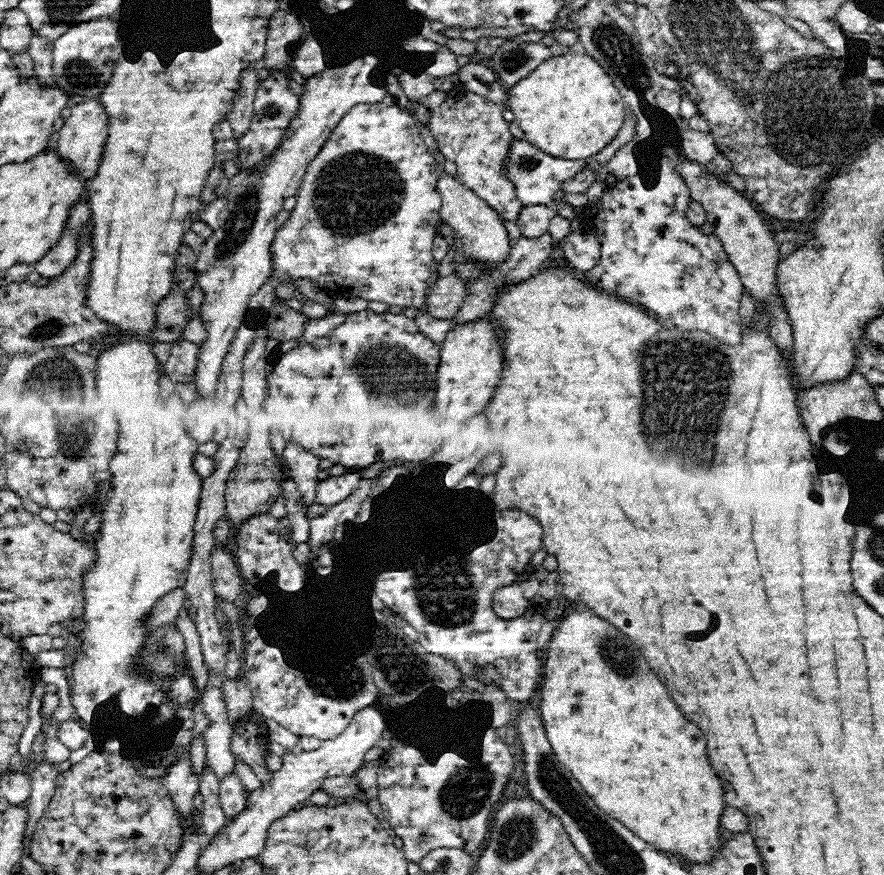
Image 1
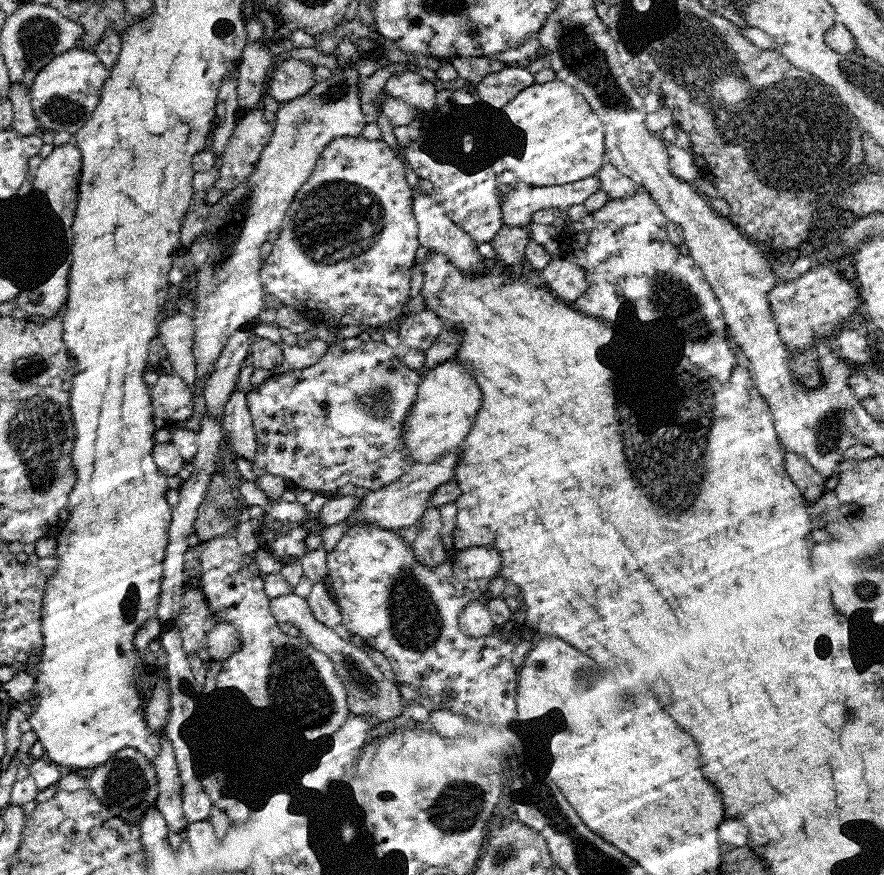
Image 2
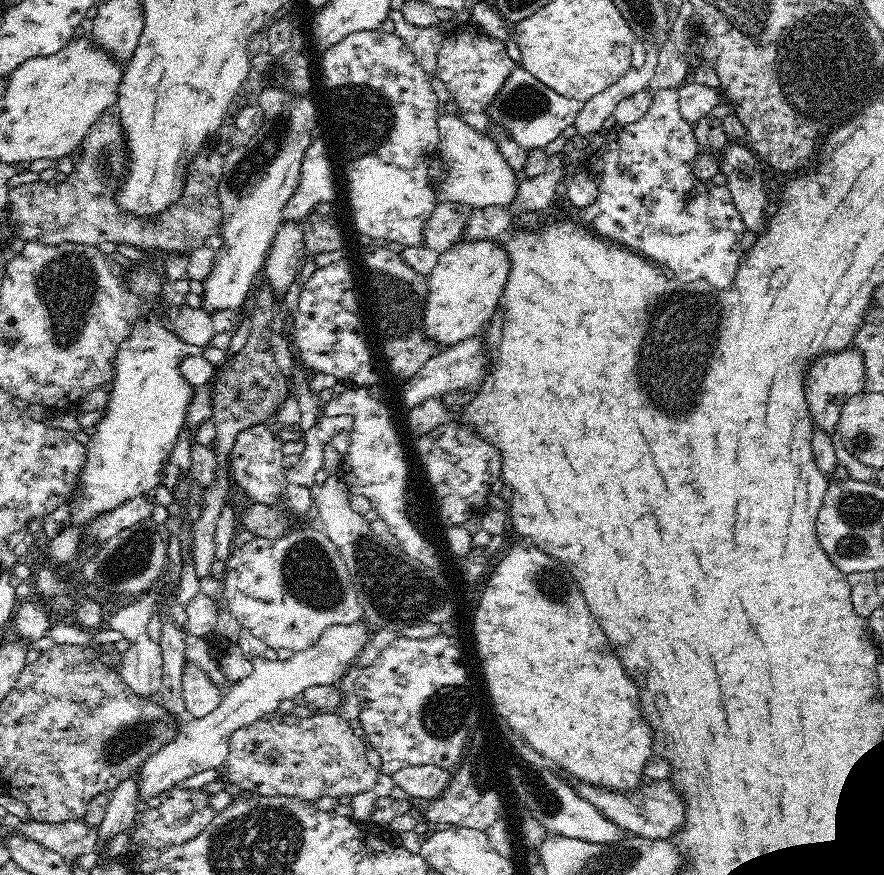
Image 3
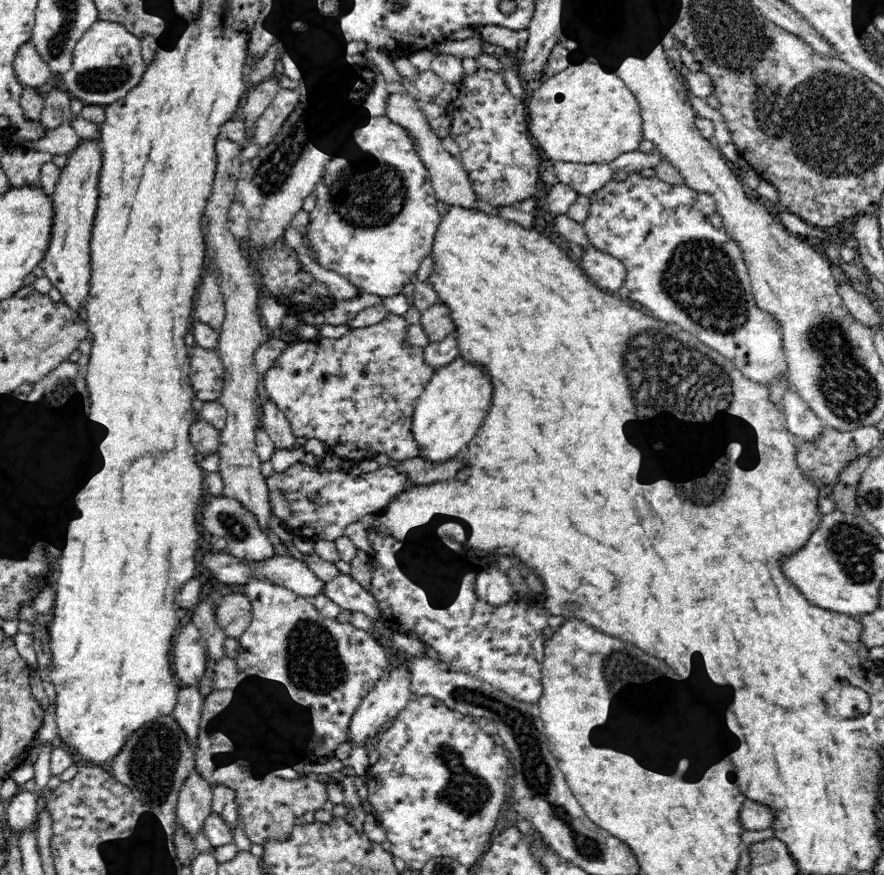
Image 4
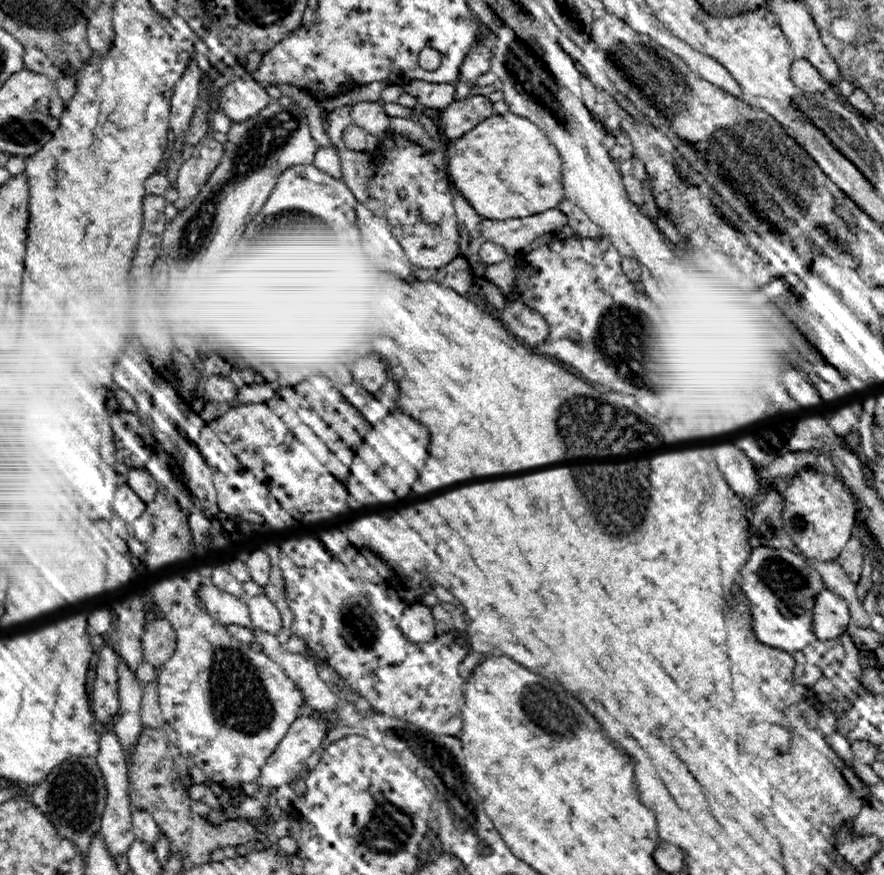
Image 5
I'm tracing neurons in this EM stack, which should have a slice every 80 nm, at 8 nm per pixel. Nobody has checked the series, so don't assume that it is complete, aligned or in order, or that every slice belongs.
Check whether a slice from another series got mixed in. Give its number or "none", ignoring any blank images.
none

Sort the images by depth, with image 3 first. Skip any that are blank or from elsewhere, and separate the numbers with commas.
3, 1, 2, 5, 4

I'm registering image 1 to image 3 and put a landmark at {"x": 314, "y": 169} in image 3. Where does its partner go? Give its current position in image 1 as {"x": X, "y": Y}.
{"x": 276, "y": 256}

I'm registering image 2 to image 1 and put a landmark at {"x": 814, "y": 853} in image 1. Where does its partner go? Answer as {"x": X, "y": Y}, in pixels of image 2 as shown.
{"x": 803, "y": 864}

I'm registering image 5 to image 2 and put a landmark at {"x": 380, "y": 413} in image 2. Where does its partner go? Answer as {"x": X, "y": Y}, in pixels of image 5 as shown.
{"x": 335, "y": 453}

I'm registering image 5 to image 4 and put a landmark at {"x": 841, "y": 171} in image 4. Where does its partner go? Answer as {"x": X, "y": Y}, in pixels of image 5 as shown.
{"x": 767, "y": 231}

